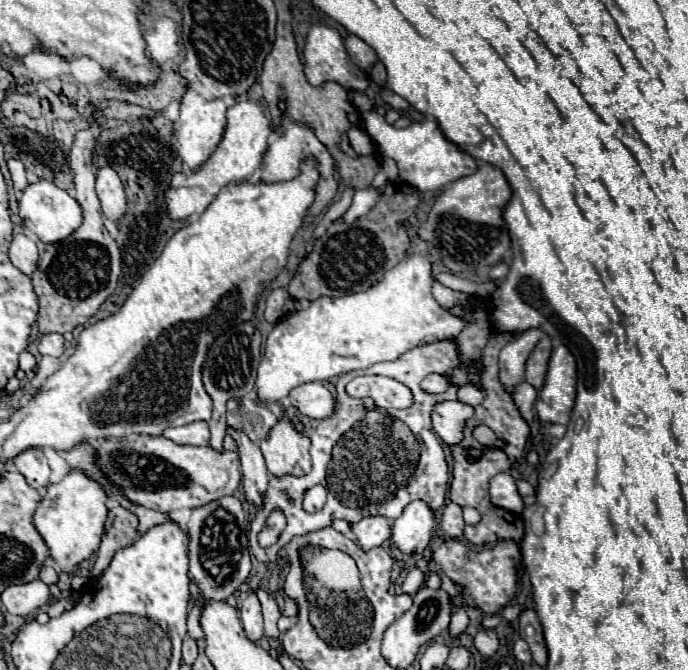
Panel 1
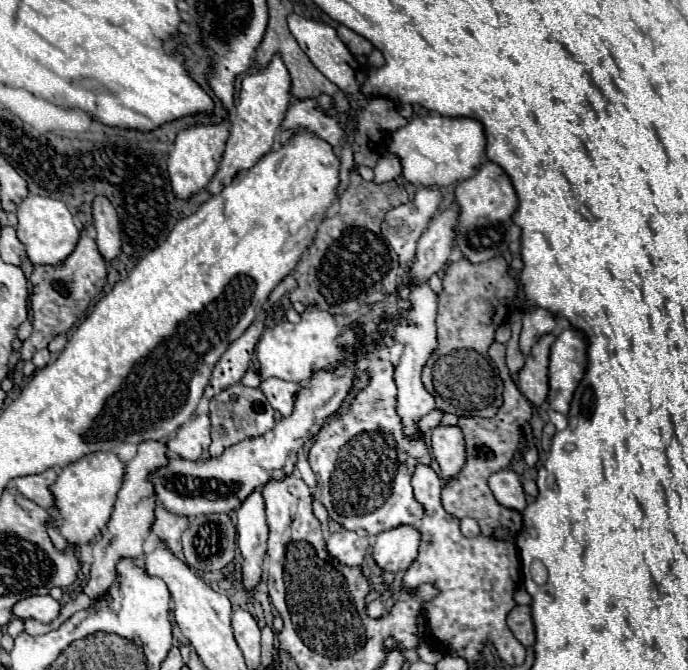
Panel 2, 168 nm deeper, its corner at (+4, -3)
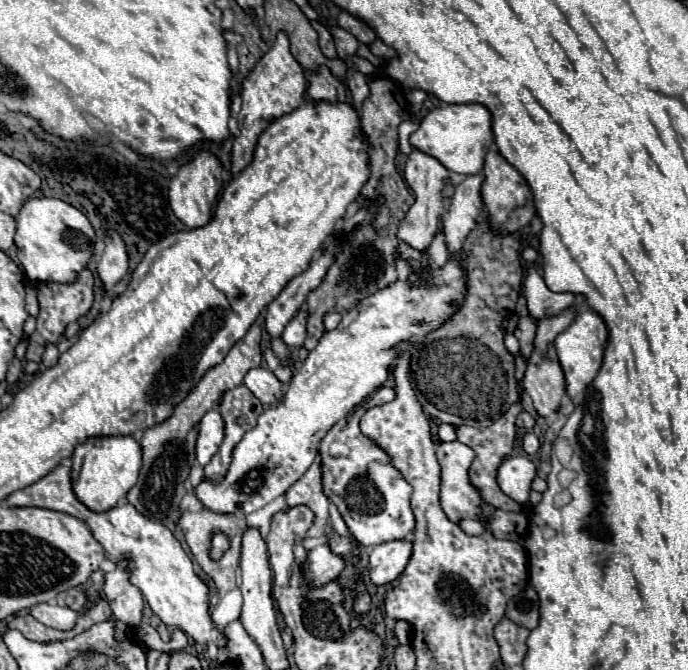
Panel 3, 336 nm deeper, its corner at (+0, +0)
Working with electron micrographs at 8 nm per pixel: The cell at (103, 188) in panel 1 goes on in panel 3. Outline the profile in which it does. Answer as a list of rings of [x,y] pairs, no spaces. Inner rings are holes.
[[[114,229],[106,231],[104,237],[104,255],[98,263],[98,275],[104,283],[104,291],[112,291],[112,287],[126,275],[128,271],[128,253],[122,237],[114,233]]]

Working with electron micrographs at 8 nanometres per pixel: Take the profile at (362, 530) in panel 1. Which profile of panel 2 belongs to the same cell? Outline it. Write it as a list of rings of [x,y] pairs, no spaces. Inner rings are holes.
[[[342,530],[326,538],[326,550],[332,560],[344,566],[360,566],[368,550],[368,536],[364,532]]]

